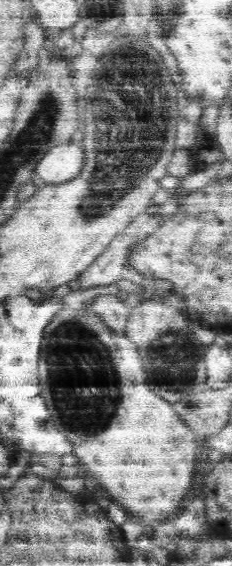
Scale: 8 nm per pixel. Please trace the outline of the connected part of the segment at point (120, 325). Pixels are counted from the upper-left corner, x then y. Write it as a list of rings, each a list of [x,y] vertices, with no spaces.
[[[98,295],[93,299],[92,310],[114,335],[125,335],[130,310],[119,295]]]

